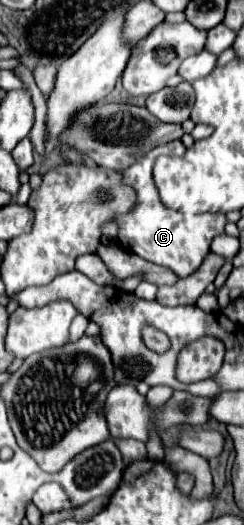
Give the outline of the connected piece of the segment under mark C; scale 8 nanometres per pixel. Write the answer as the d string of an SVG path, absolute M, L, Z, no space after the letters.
M172 140L168 144L156 146L150 152L146 152L142 158L138 158L132 166L122 170L122 184L130 186L136 192L136 204L130 212L118 214L114 222L118 224L118 236L116 242L138 254L140 258L166 266L180 278L190 276L206 258L210 252L210 242L214 236L224 234L224 224L226 218L224 214L196 214L196 216L182 216L180 212L172 212L170 208L164 208L160 204L160 198L156 196L154 190L154 180L152 180L152 166L160 154L172 154L172 156L182 156L186 152L184 144L180 140Z

